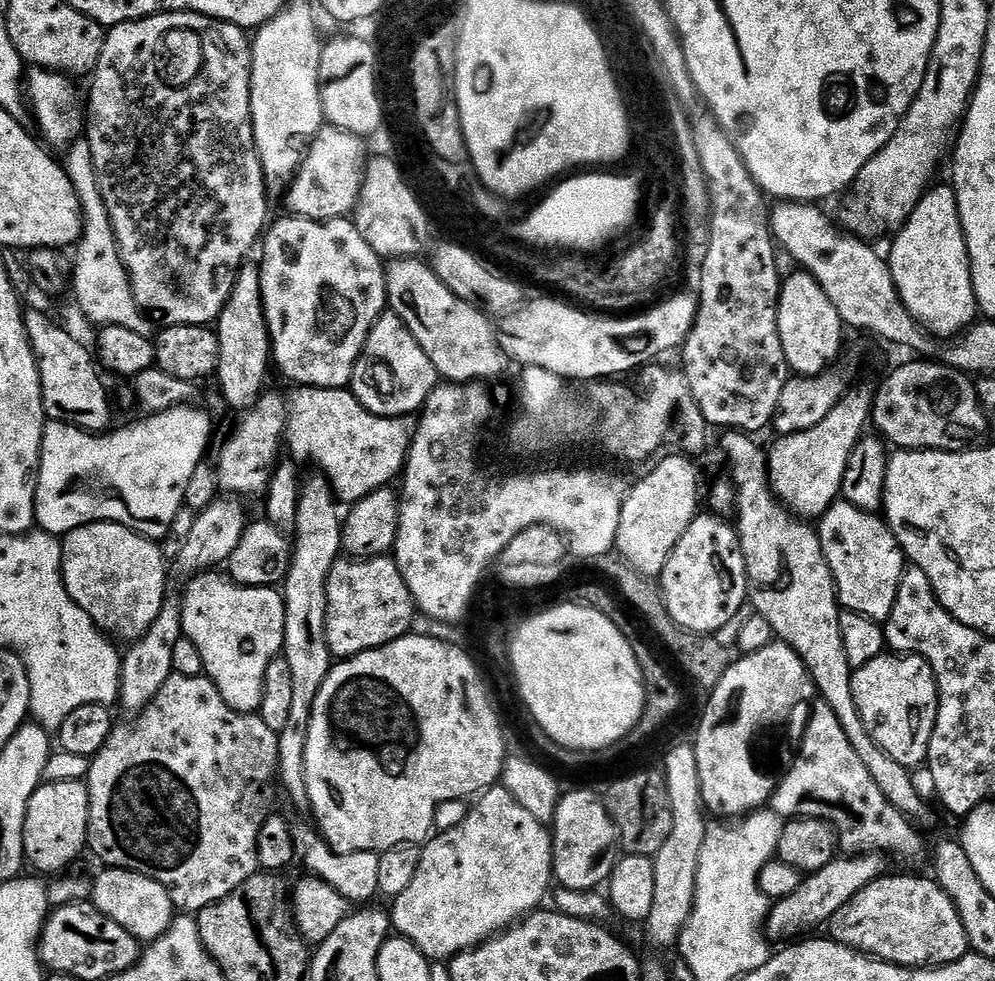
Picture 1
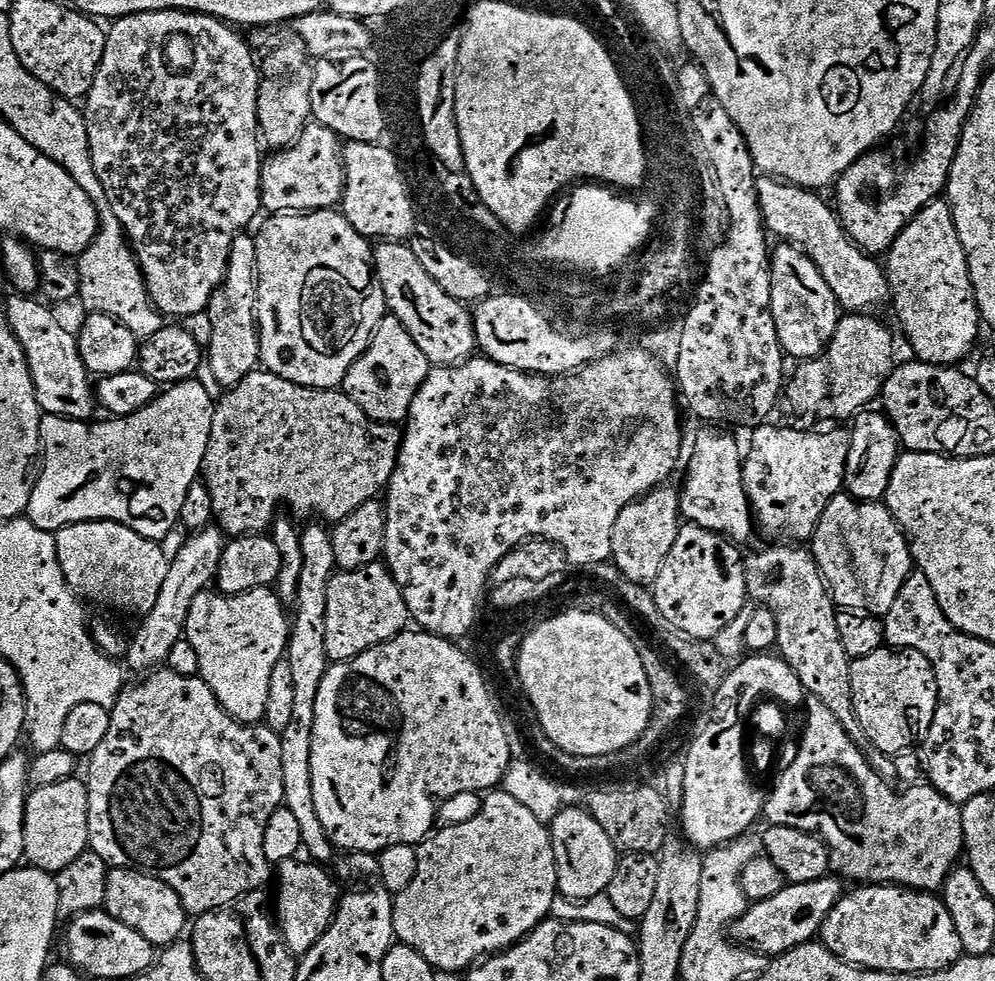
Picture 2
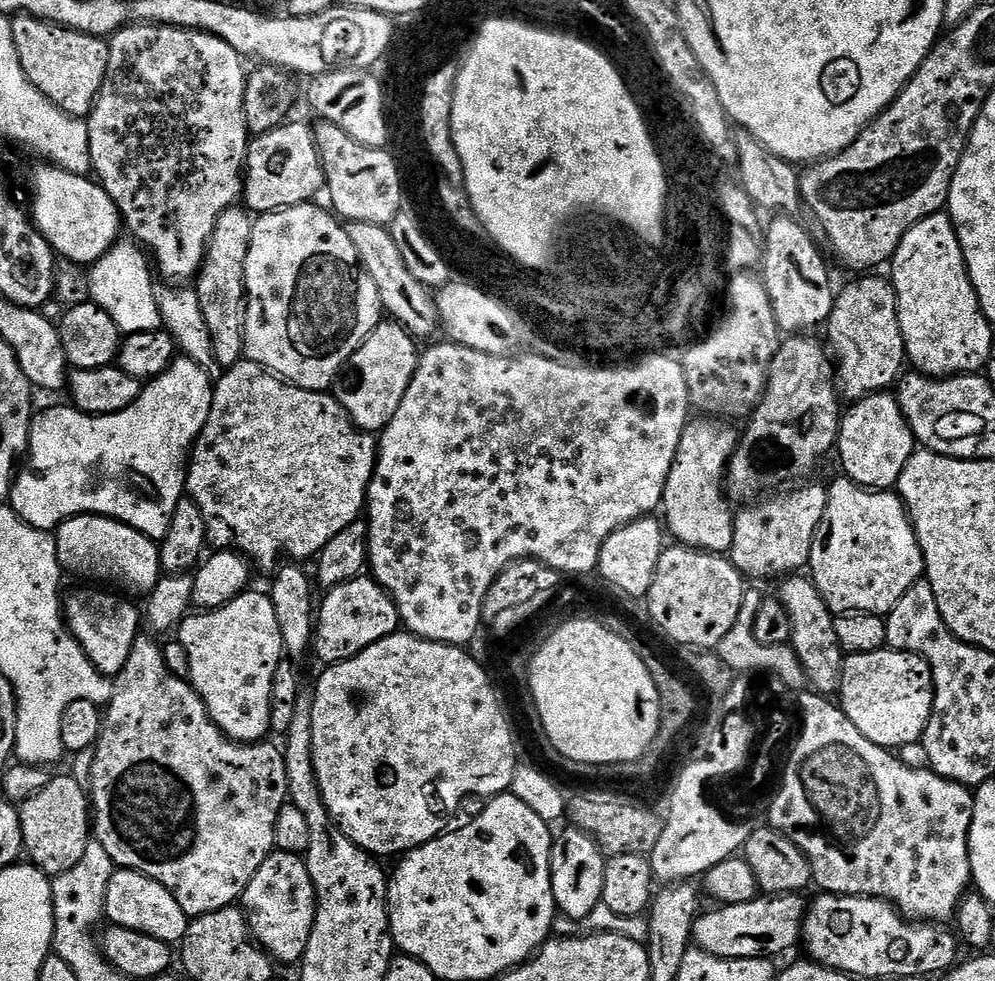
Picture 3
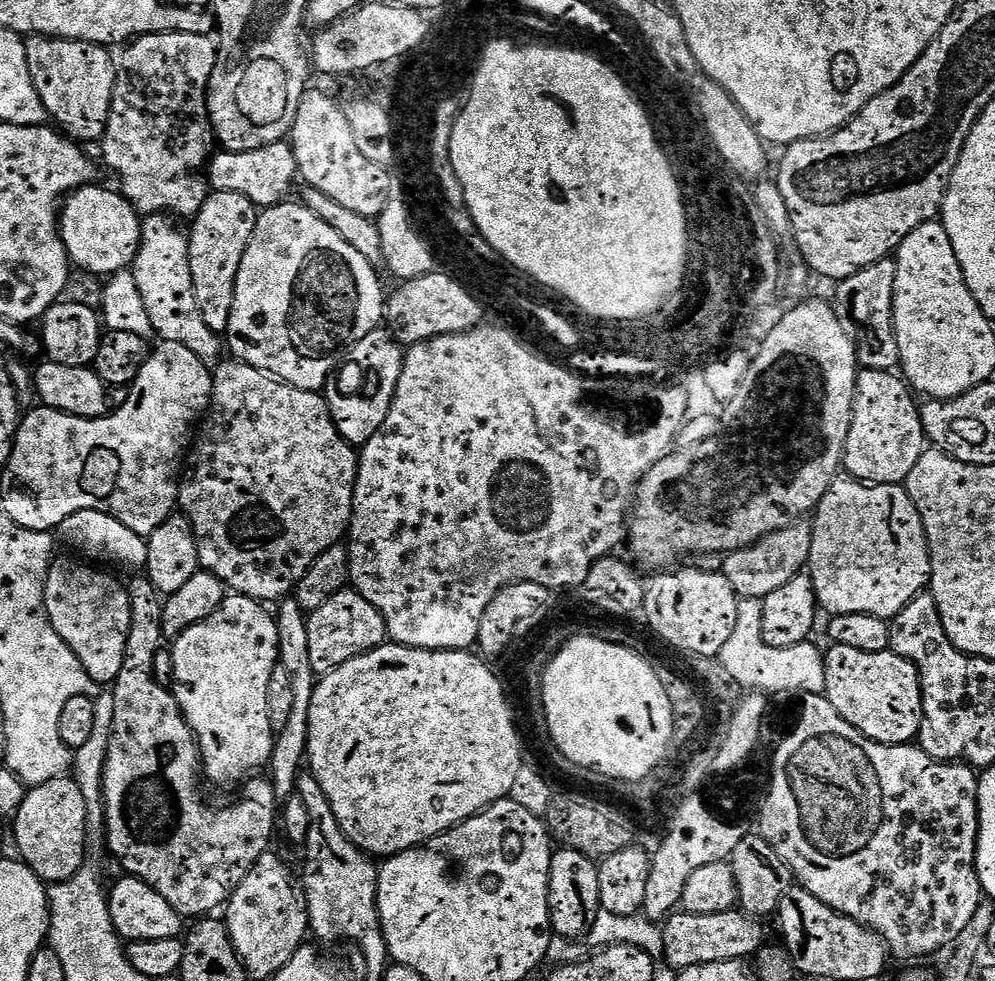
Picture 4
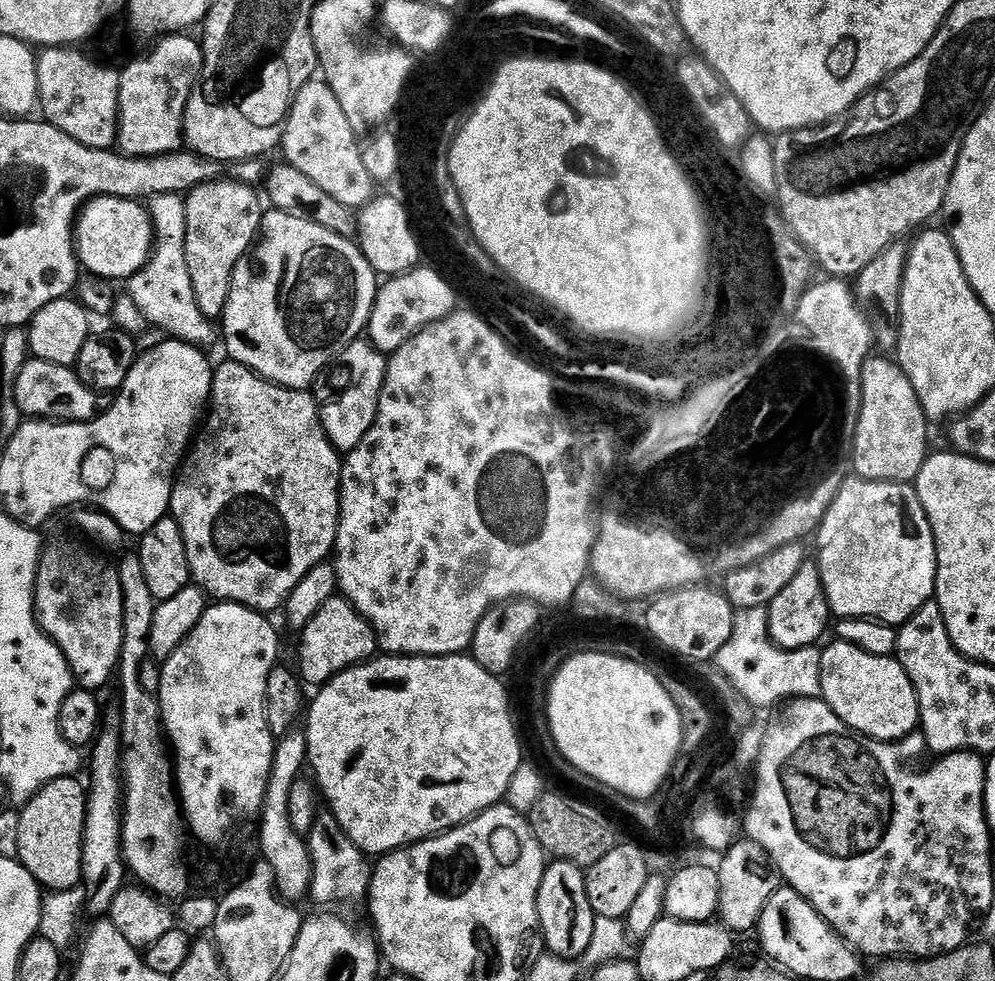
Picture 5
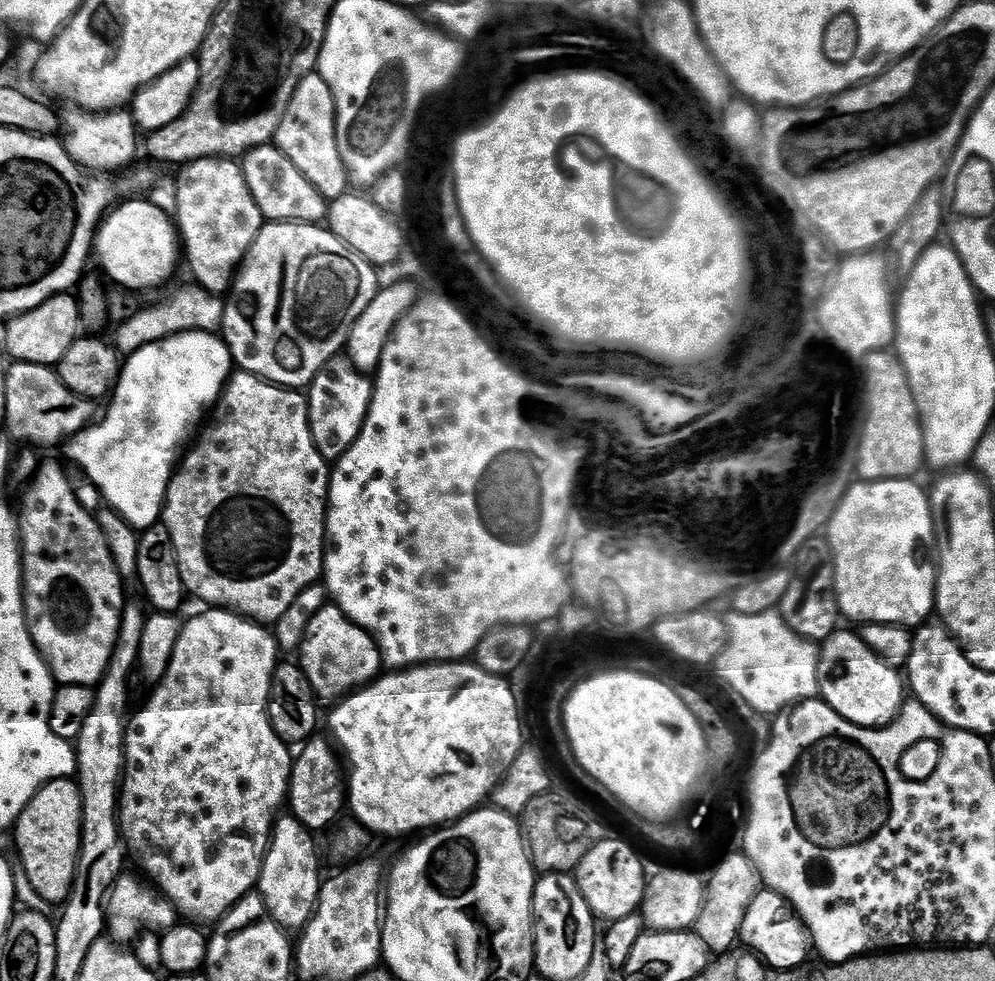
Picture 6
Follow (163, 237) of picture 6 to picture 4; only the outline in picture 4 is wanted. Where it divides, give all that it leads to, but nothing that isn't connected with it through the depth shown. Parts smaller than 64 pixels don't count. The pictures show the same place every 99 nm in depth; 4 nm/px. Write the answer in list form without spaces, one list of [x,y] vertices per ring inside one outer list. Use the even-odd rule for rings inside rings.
[[[77,188],[63,201],[60,236],[68,259],[77,269],[94,272],[101,278],[125,271],[139,249],[141,217],[123,194],[108,188]]]

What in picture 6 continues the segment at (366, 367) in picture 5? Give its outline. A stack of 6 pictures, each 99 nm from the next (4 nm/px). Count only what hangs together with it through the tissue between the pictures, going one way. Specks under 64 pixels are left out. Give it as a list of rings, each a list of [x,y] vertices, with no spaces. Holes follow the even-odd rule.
[[[344,354],[330,358],[330,362],[326,362],[324,369],[312,379],[306,392],[308,421],[314,446],[324,460],[335,462],[342,454],[346,454],[346,450],[350,450],[366,422],[373,387],[373,381],[365,373],[358,371]]]

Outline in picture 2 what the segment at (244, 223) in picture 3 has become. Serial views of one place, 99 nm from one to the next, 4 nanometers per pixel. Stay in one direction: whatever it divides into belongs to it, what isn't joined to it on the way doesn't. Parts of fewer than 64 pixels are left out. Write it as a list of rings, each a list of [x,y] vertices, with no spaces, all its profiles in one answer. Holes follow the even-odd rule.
[[[248,235],[234,238],[226,274],[208,303],[210,340],[206,345],[206,368],[224,390],[242,382],[242,378],[257,371],[261,363],[260,329],[256,326],[256,236]]]

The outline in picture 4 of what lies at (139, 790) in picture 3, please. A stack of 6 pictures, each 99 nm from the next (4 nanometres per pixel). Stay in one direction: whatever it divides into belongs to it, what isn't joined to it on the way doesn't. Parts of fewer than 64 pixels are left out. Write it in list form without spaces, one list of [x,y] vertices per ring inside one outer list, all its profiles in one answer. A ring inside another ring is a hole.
[[[136,574],[126,587],[130,598],[130,634],[126,638],[126,654],[122,670],[111,685],[114,694],[114,726],[110,734],[110,750],[104,767],[104,831],[106,848],[116,855],[118,863],[129,876],[146,882],[182,918],[204,918],[215,908],[223,909],[234,890],[250,874],[254,862],[269,851],[272,831],[278,828],[278,801],[271,779],[252,778],[243,785],[244,796],[237,804],[211,808],[200,793],[202,761],[196,736],[186,722],[171,687],[159,684],[155,677],[155,654],[162,648],[163,606],[165,597],[154,590],[147,575]]]

